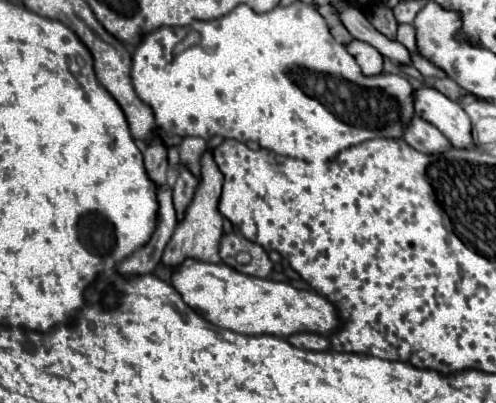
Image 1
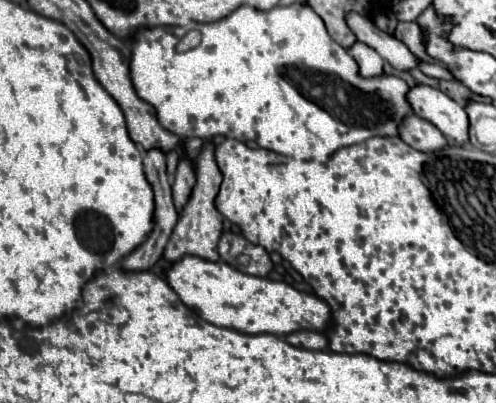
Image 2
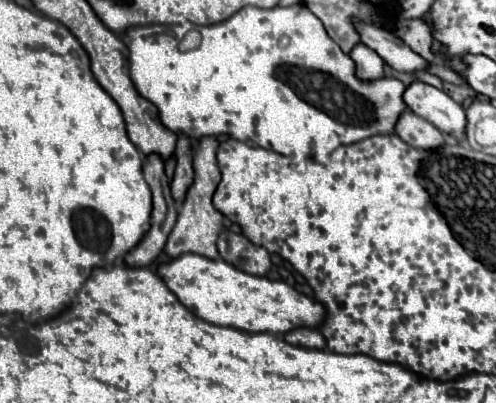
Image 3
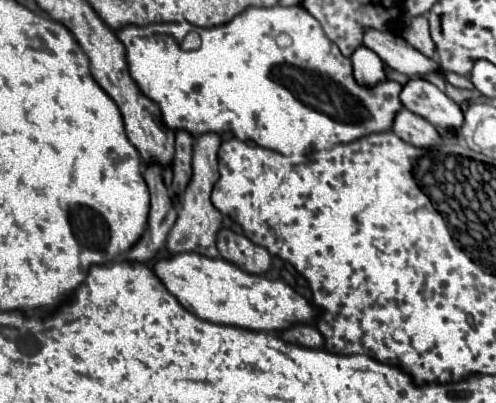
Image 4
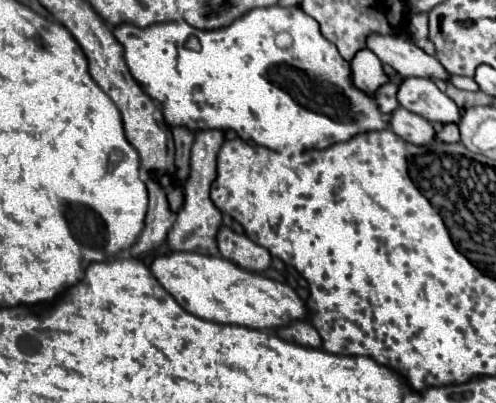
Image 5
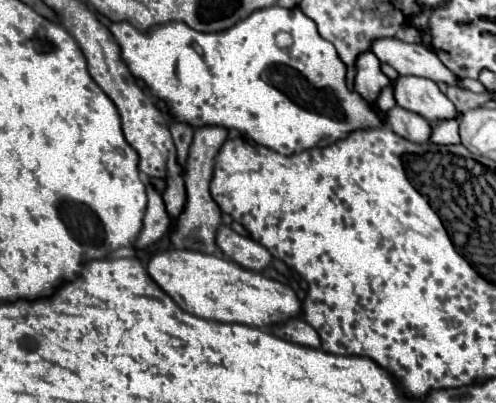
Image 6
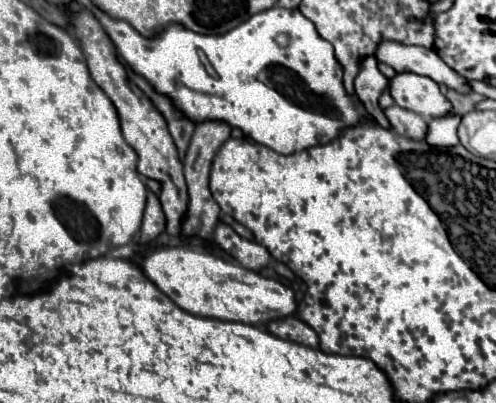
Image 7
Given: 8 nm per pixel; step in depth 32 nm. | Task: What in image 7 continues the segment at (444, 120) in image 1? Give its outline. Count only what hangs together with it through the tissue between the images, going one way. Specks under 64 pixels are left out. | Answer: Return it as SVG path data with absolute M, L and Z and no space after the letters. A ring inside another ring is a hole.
M398 72L394 78L388 80L388 92L398 106L426 118L446 116L452 108L450 102L442 96L438 84L428 76Z

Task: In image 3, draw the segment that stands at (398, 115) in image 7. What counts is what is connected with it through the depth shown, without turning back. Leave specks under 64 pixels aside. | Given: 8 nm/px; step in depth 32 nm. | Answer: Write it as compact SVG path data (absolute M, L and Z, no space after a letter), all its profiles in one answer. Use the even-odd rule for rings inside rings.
M410 110L400 114L394 130L406 144L420 150L432 150L444 142L444 134L436 126L432 126L428 120L416 116Z

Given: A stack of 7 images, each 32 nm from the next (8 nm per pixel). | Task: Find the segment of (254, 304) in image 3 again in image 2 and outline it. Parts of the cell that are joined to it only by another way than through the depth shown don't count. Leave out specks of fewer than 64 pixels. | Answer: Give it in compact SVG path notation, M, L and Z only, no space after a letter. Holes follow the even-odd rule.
M184 256L166 268L166 282L180 296L180 300L184 300L184 306L192 308L192 312L206 322L246 334L268 332L286 336L296 330L322 332L330 322L330 308L324 300L298 292L284 282L244 274L222 260L210 262L200 260L198 256Z

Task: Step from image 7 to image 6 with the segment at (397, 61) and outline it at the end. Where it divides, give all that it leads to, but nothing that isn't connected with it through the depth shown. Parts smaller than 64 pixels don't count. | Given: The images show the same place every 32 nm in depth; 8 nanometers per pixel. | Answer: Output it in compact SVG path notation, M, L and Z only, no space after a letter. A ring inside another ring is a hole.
M380 38L374 40L372 52L380 62L390 64L398 74L414 74L448 86L458 86L458 76L444 68L436 52L422 44L404 44L396 38Z

